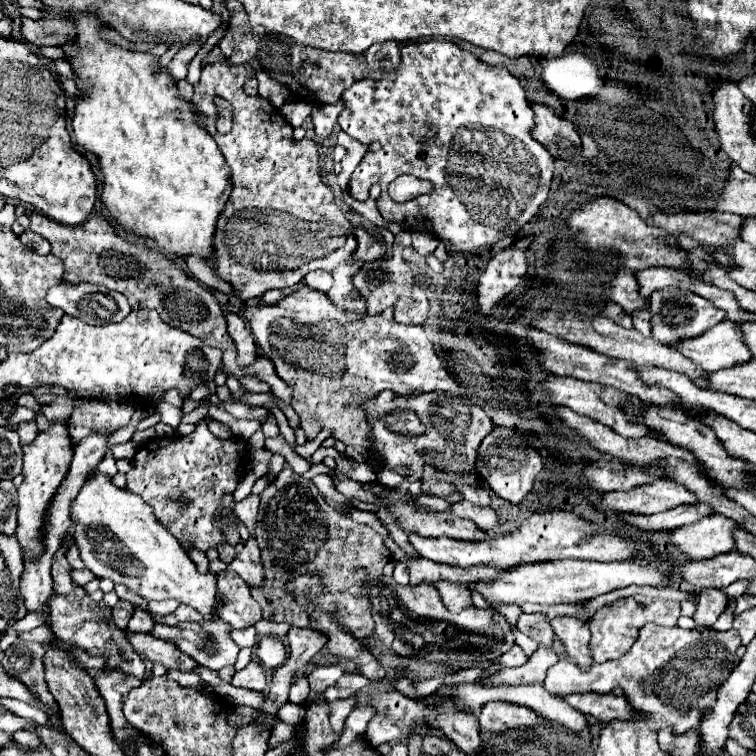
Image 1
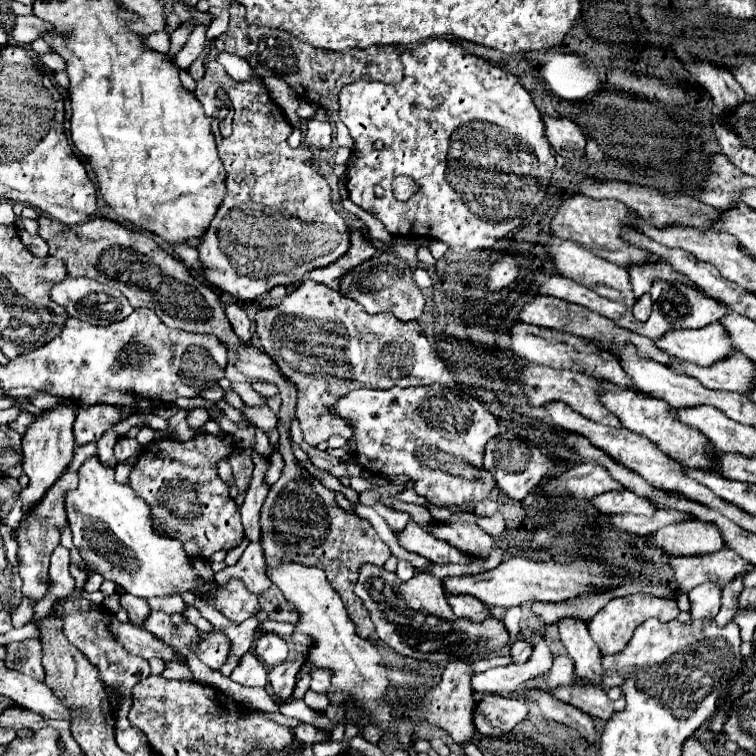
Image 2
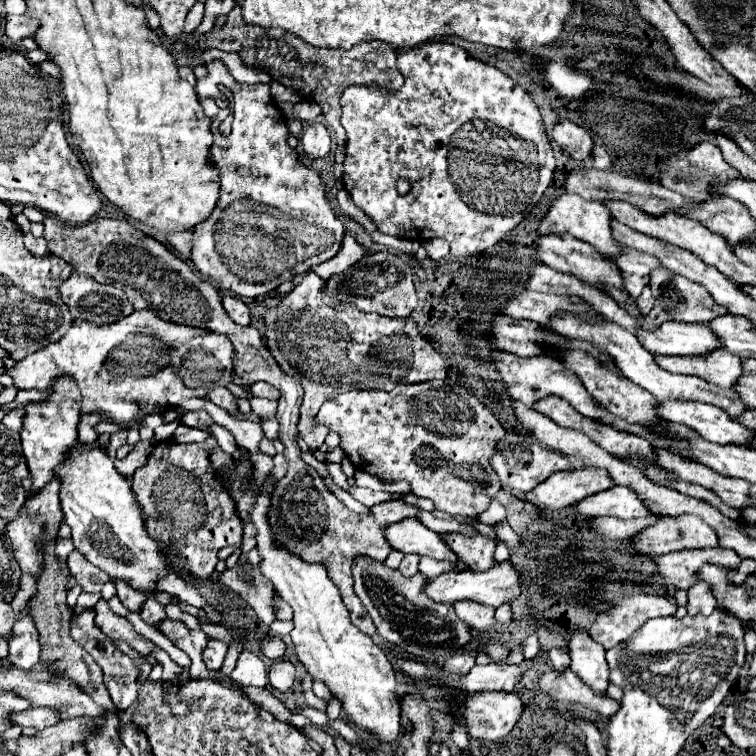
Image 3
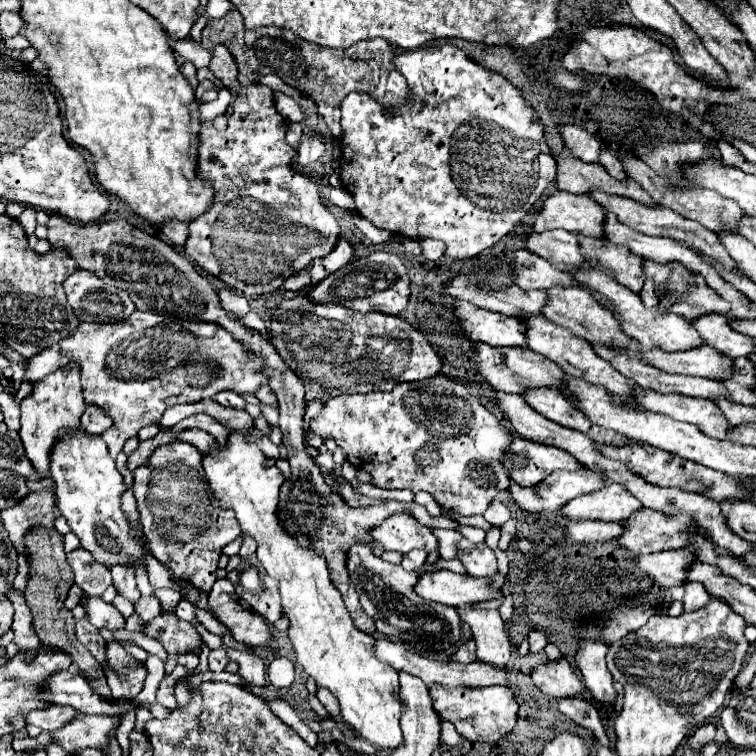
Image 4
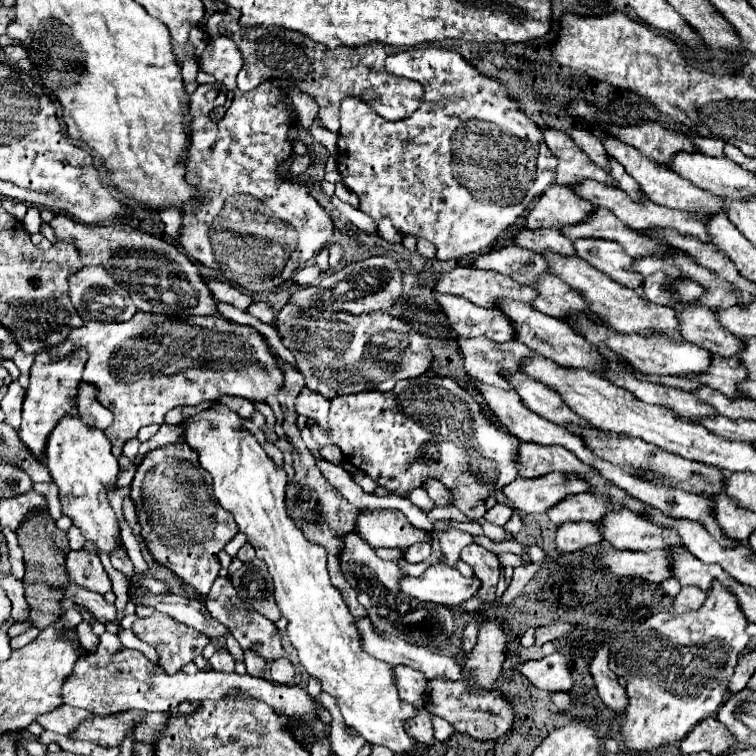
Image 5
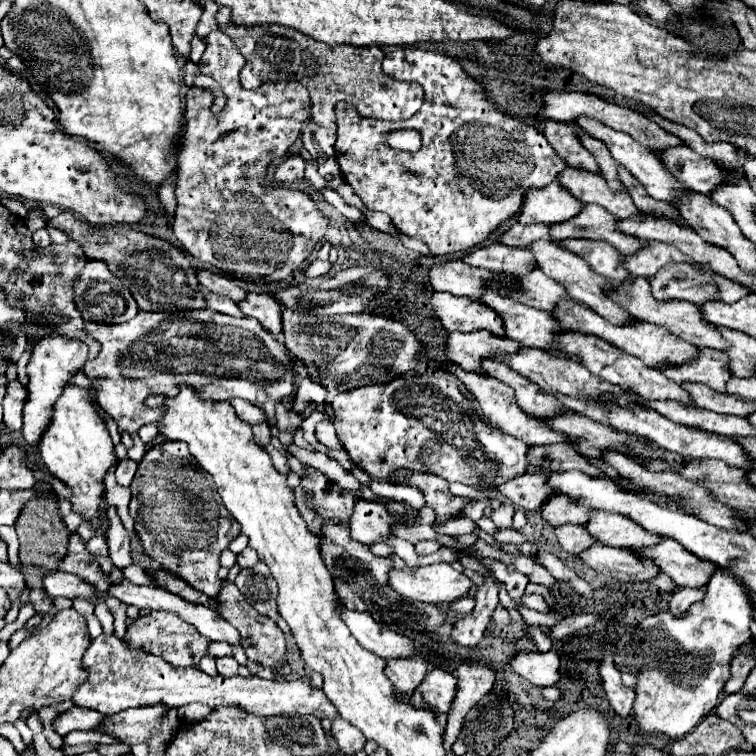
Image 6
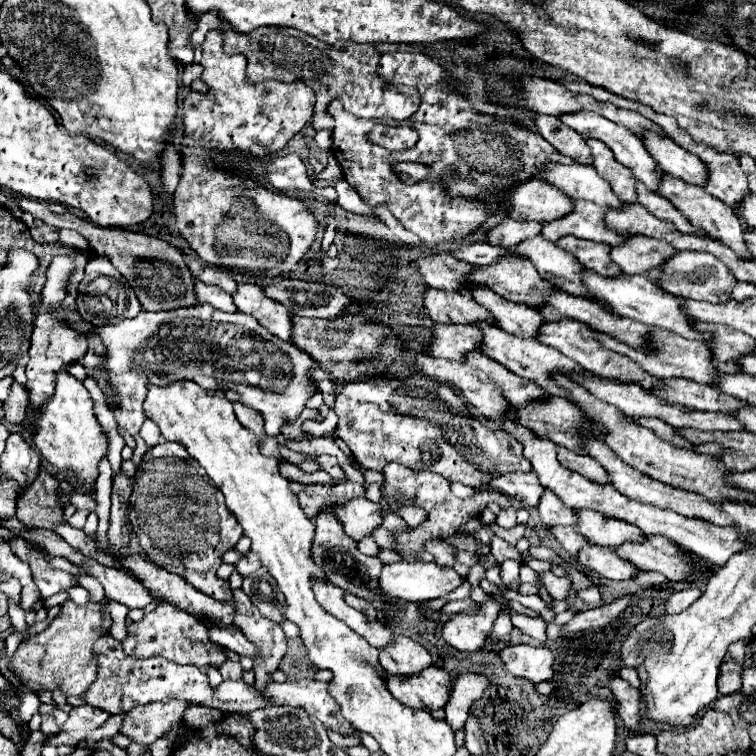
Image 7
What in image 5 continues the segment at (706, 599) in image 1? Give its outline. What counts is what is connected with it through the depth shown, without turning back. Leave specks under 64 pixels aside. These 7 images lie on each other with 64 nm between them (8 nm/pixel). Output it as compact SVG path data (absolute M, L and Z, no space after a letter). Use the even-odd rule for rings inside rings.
M686 586L680 590L680 594L674 598L674 614L684 614L686 610L692 610L692 608L700 608L706 600L706 594L696 588L696 586Z

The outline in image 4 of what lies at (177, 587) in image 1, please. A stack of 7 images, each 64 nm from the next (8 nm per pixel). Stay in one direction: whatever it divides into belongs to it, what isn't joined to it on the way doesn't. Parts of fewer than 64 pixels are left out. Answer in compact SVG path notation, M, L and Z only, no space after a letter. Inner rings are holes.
M62 430L62 436L52 448L50 476L56 482L56 506L80 538L82 548L104 566L132 564L134 560L142 562L142 548L130 530L128 518L120 510L120 496L126 486L102 436L82 430Z

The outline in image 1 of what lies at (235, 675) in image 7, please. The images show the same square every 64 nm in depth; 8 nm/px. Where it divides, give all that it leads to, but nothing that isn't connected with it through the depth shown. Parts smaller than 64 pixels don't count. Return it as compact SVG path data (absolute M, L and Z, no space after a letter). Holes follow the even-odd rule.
M216 620L216 622L206 622L204 626L200 624L178 624L182 628L182 636L174 642L184 654L194 658L198 664L210 668L210 670L220 670L228 664L236 662L236 656L240 648L234 644L230 630L232 626Z

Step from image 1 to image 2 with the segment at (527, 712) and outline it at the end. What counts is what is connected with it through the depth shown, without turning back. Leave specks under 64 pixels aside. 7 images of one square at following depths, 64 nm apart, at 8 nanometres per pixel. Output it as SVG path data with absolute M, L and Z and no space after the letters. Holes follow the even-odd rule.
M486 694L474 706L472 722L482 736L502 736L528 714L526 702L500 694Z

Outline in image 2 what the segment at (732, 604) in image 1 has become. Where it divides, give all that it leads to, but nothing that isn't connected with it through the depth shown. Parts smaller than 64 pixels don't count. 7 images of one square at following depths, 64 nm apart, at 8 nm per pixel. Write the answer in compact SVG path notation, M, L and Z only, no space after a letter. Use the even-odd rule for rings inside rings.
M746 574L738 575L734 580L723 587L721 607L719 613L715 617L715 622L718 626L725 626L730 622L739 609L738 597L744 588L743 579L745 575Z

